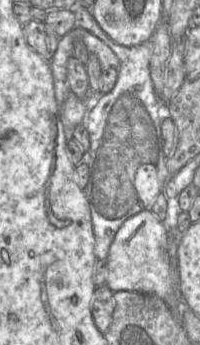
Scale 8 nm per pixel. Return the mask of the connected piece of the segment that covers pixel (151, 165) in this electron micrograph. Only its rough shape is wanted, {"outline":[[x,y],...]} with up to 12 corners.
{"outline":[[152,42],[123,46],[112,90],[59,109],[84,124],[97,260],[170,179]]}

